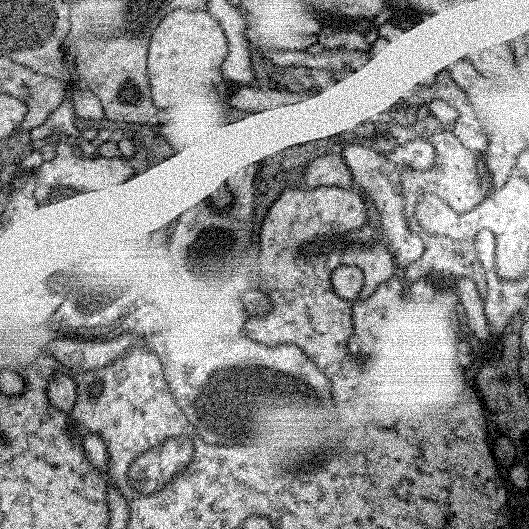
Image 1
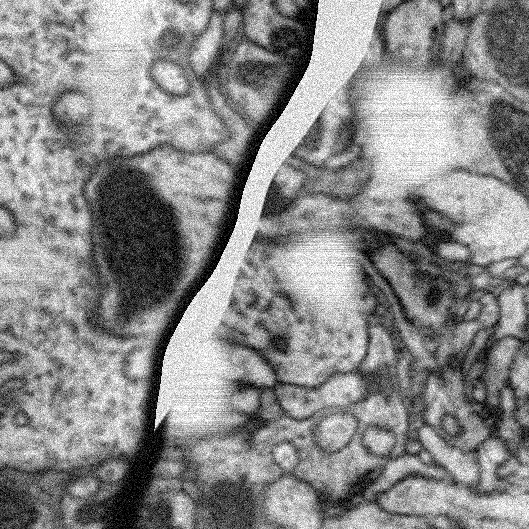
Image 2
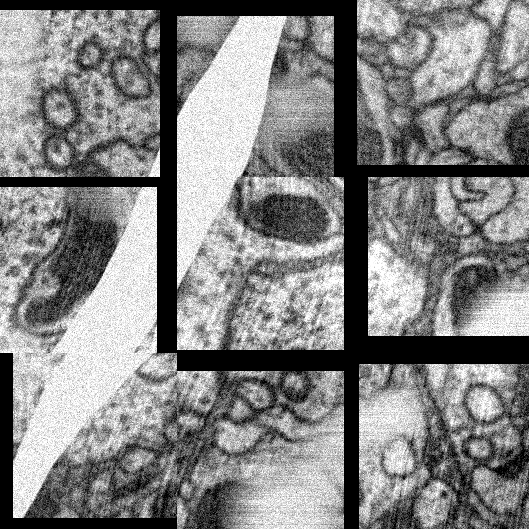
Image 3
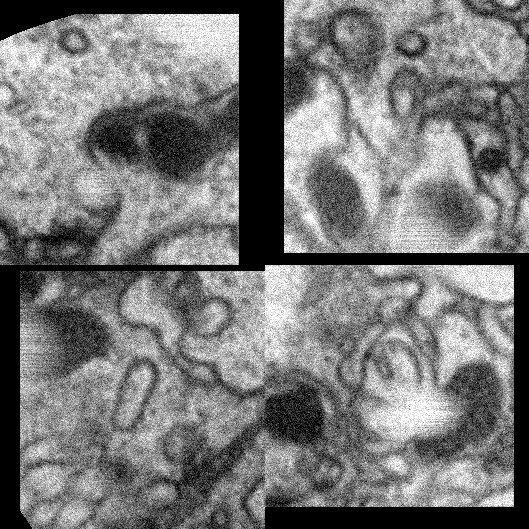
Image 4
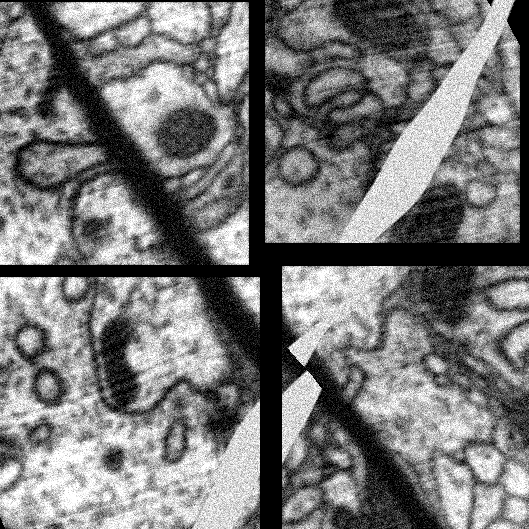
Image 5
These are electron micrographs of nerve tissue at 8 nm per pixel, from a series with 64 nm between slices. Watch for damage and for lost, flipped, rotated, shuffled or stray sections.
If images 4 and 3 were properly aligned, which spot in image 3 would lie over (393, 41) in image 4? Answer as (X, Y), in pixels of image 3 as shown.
(84, 68)

